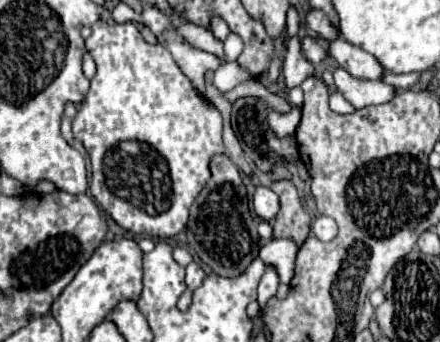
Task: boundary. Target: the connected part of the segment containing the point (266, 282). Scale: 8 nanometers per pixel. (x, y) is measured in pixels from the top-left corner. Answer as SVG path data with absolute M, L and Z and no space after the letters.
M267 265L265 275L263 275L261 281L259 281L259 297L257 297L257 303L259 303L259 307L261 307L261 313L263 313L263 309L267 307L267 301L269 301L271 297L275 297L277 287L279 287L277 269L271 267L271 265Z

